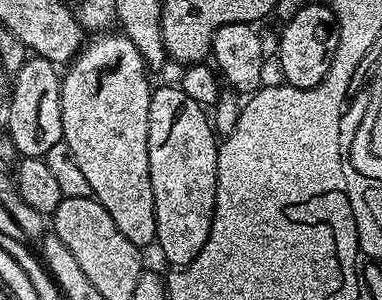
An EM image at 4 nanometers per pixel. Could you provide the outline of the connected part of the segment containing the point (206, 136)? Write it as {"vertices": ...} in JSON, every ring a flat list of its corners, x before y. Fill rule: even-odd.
{"vertices":[[180,85,156,87,151,96,151,108,149,109,149,131,147,132,147,156,149,157,149,175,151,176,151,192,155,200,155,228,157,229,156,249,161,249,161,254,170,263,173,268,180,268,191,264,191,260,195,260,195,256,199,256,199,252,203,252,203,244,207,244,207,236,211,232,211,224,213,223,213,209,215,208,215,196,217,195,217,147,219,138,213,135,213,126,209,123,206,107,200,106,195,100,191,100,191,96,187,96,187,92,181,90]]}

